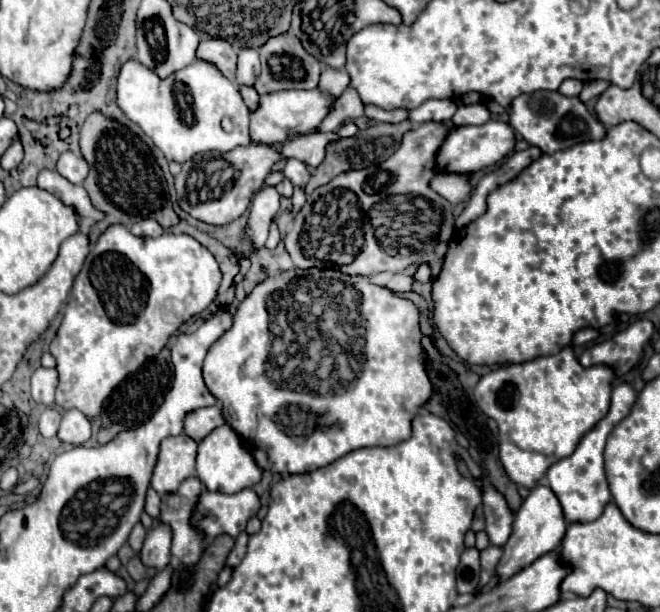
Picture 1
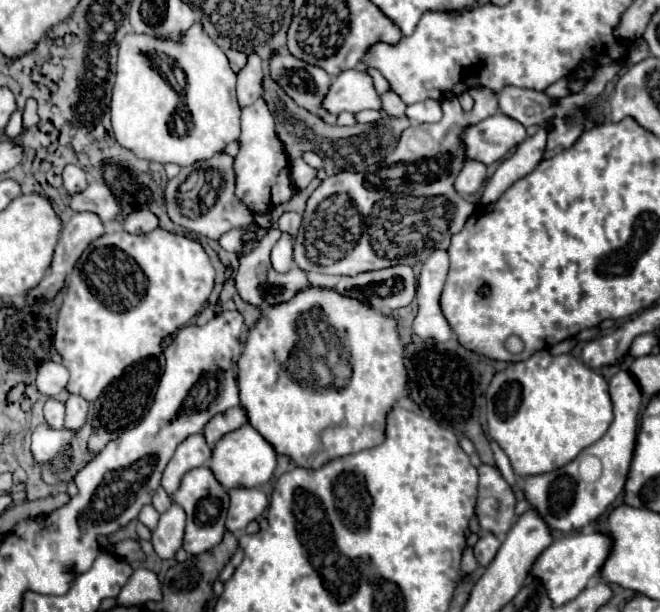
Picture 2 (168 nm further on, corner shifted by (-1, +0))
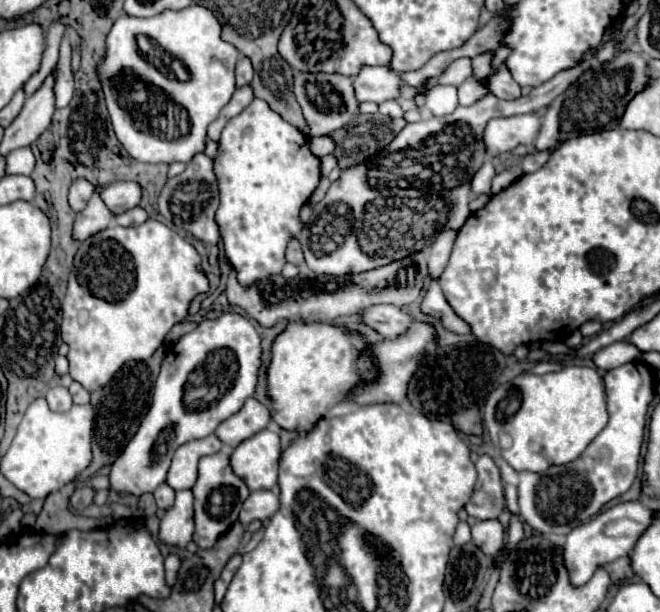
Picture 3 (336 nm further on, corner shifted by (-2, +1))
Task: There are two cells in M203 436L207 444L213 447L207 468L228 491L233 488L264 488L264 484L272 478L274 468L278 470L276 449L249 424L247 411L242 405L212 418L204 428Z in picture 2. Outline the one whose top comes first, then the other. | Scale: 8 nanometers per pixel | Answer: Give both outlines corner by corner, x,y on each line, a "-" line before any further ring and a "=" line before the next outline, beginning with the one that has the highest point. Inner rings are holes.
240,405
212,418
204,428
203,436
207,444
214,447
225,434
240,429
246,423
249,423
247,411
=
246,423
240,429
225,434
214,445
212,459
207,468
212,470
216,480
228,491
233,488
264,488
264,484
272,478
274,468
278,470
277,457
274,446
256,428

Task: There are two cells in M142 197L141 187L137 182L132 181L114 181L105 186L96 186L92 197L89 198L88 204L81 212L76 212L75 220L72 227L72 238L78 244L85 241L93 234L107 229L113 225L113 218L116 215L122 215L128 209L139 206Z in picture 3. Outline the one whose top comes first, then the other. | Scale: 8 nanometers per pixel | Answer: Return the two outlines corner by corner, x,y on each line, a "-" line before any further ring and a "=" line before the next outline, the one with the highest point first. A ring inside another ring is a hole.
114,181
102,186
100,191
103,204
114,216
122,215
128,209
139,206
141,197
141,187
132,181
=
96,186
92,197
88,200
88,204
81,212
76,212
72,227
72,238
78,244
81,244
88,237
92,237
93,234
113,225
114,215
103,204
103,200
100,198
101,190
102,186

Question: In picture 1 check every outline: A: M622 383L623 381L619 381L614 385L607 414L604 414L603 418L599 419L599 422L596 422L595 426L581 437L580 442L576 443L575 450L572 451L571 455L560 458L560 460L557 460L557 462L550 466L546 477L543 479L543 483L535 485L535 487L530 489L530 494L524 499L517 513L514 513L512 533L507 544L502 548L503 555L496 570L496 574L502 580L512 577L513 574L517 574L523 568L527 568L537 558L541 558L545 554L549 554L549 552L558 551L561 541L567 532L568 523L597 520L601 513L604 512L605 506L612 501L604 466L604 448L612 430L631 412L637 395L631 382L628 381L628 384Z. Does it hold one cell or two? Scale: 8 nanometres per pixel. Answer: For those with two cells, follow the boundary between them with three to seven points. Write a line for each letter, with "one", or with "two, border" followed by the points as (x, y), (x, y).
A: two, border (542, 483), (554, 493), (562, 509), (564, 520), (567, 523)

